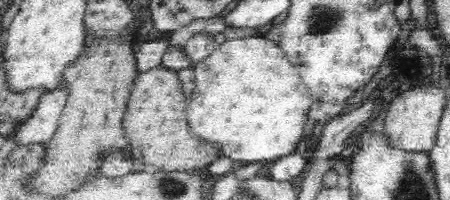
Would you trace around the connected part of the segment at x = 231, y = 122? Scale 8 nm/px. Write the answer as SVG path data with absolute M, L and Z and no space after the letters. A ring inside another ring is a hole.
M264 35L226 40L193 67L195 89L186 111L191 133L204 137L206 141L216 141L222 149L221 156L232 159L235 165L291 155L302 137L308 119L310 97L296 67L276 43Z

